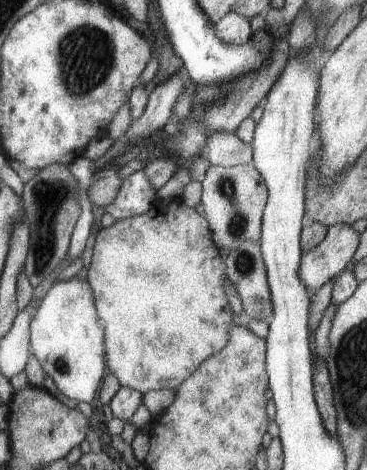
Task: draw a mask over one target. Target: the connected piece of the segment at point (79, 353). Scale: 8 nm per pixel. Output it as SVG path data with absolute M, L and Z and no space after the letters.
M75 275L57 280L49 291L41 296L40 306L30 323L30 352L38 359L44 373L53 378L58 389L75 401L95 402L102 379L107 373L104 348L104 327L98 316L92 287L87 279Z

